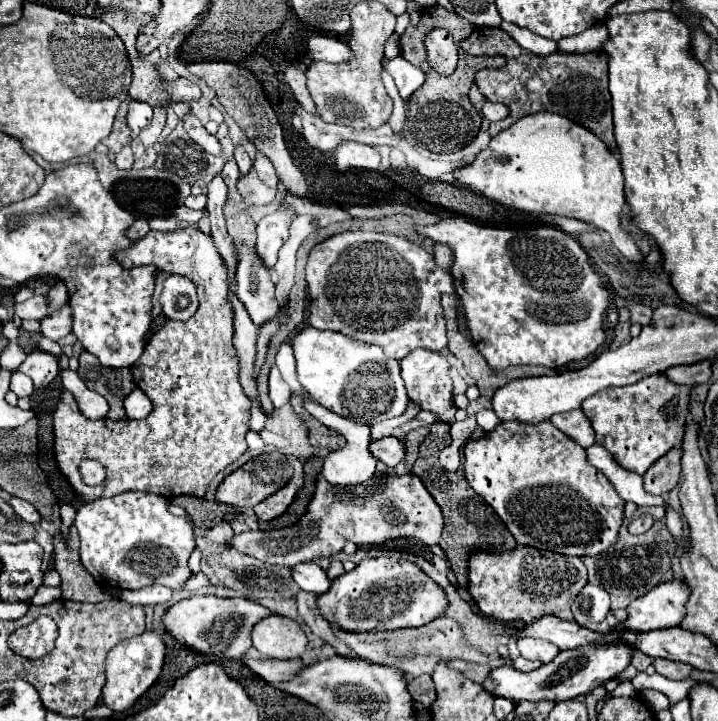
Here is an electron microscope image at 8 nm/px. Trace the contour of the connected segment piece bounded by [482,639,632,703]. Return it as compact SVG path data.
M616 639L616 641L608 641L608 643L600 643L600 645L592 643L586 647L560 651L552 663L546 663L530 673L522 673L508 665L496 667L496 669L492 669L492 673L488 675L488 679L482 685L492 695L512 699L514 703L518 703L522 699L568 701L568 699L576 699L578 695L584 695L584 693L596 689L598 685L604 685L612 677L618 677L630 665L630 659L632 659L632 657L622 657L622 655L632 655L630 645L624 639Z

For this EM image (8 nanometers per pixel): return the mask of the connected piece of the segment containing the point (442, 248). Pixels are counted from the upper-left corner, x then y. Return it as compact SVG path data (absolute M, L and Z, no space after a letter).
M434 243L434 257L436 257L436 261L442 269L450 271L450 267L452 267L452 249L448 249L448 245Z

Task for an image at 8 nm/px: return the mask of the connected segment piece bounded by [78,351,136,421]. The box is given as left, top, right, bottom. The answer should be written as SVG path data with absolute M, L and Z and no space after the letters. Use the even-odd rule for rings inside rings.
M84 351L80 355L78 375L86 383L88 389L106 397L106 401L110 405L108 419L112 419L112 421L126 419L124 397L128 397L128 393L132 393L132 389L136 387L136 383L132 381L130 369L104 367L104 365L100 365L100 361L94 355Z

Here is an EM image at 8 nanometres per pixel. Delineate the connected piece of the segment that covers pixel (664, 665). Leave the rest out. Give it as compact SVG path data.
M654 659L654 667L660 675L672 679L672 681L680 681L680 679L686 679L692 671L690 665L686 663L680 663L680 661L670 661L670 659Z

